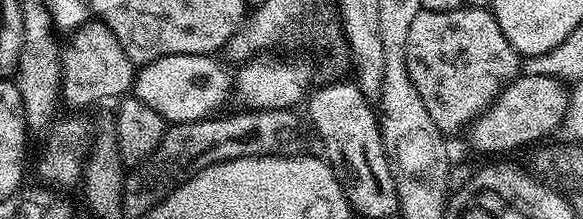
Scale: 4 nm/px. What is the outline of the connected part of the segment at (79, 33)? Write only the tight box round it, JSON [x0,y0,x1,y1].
[61,20,136,110]

